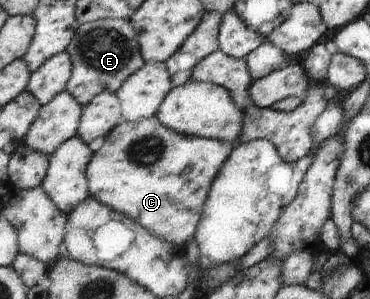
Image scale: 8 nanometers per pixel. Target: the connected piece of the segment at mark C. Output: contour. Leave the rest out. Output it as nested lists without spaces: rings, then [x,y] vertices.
[[[155,116],[136,122],[122,122],[108,134],[101,149],[91,156],[86,167],[90,196],[121,212],[161,239],[178,247],[193,238],[212,181],[228,158],[234,144],[228,141],[188,136],[166,128]]]

